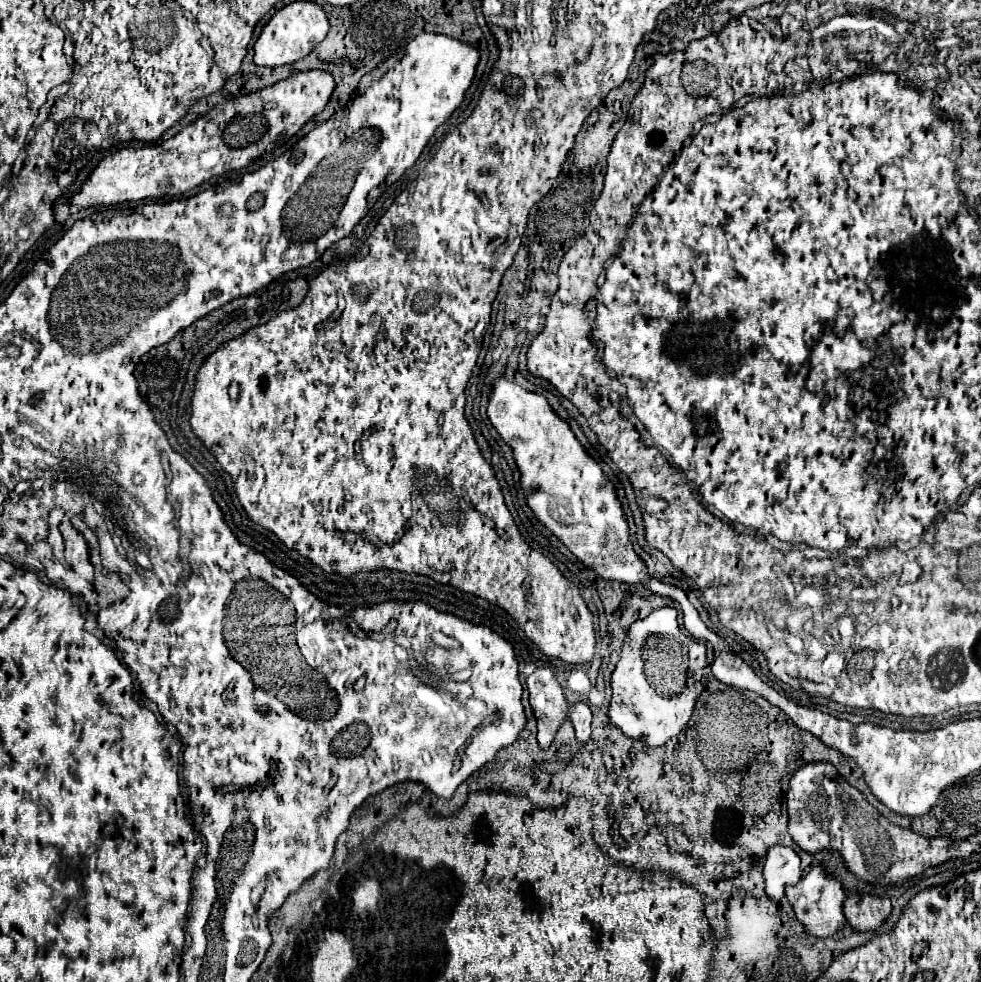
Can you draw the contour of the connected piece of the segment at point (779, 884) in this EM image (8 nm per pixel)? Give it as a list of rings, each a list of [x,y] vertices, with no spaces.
[[[773,846],[765,856],[765,892],[771,900],[781,900],[789,886],[795,886],[801,878],[801,858],[789,846]]]

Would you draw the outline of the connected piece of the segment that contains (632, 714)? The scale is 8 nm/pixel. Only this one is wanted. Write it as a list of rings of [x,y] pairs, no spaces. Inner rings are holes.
[[[661,608],[651,612],[647,618],[637,620],[631,624],[619,662],[611,674],[611,704],[609,704],[609,720],[627,736],[633,740],[641,740],[647,746],[663,746],[669,738],[677,736],[683,726],[689,722],[695,700],[703,690],[701,676],[705,668],[705,644],[685,636],[677,624],[677,610],[675,608]]]

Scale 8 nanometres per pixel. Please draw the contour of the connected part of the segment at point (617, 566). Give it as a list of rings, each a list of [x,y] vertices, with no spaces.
[[[497,380],[487,406],[487,416],[501,434],[501,438],[513,448],[521,484],[531,494],[527,502],[537,518],[591,570],[605,580],[643,584],[655,594],[663,594],[679,602],[683,610],[683,622],[693,638],[705,638],[711,644],[723,644],[723,638],[713,634],[699,618],[697,610],[687,602],[687,594],[681,588],[667,586],[649,576],[645,562],[635,554],[629,540],[629,524],[617,498],[615,486],[605,478],[601,466],[579,444],[569,424],[561,420],[545,396],[529,392],[515,382]]]

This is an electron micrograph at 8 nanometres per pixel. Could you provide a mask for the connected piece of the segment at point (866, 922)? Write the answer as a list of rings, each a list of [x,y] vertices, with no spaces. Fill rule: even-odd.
[[[849,892],[843,904],[847,922],[855,930],[875,930],[891,912],[889,896],[871,896]]]

